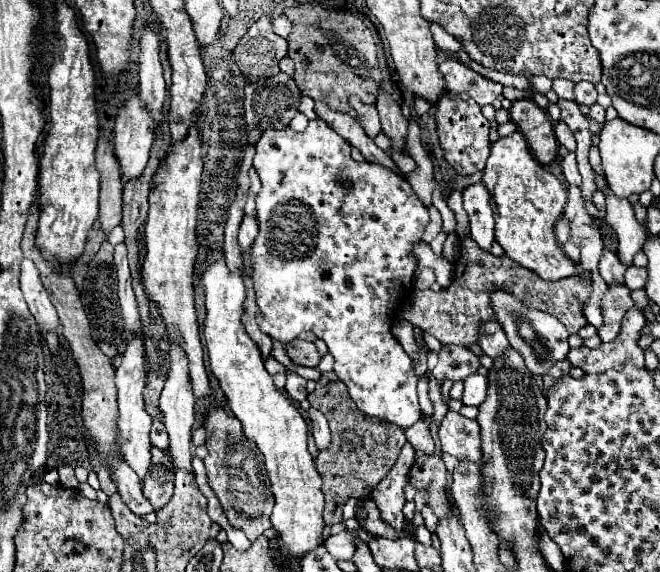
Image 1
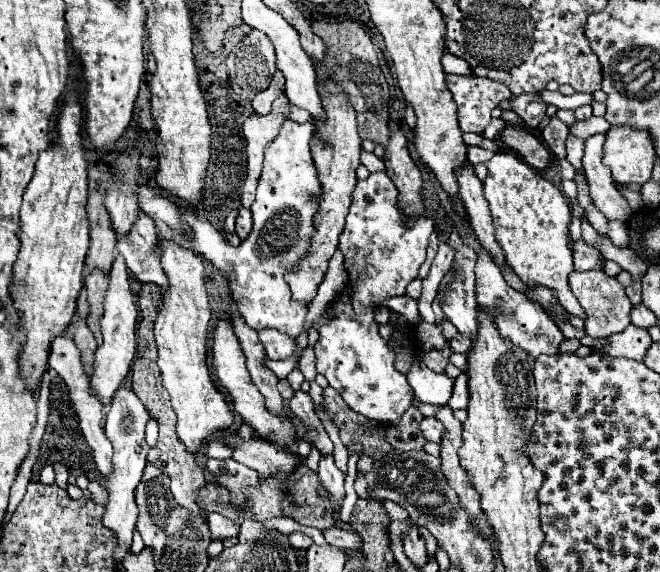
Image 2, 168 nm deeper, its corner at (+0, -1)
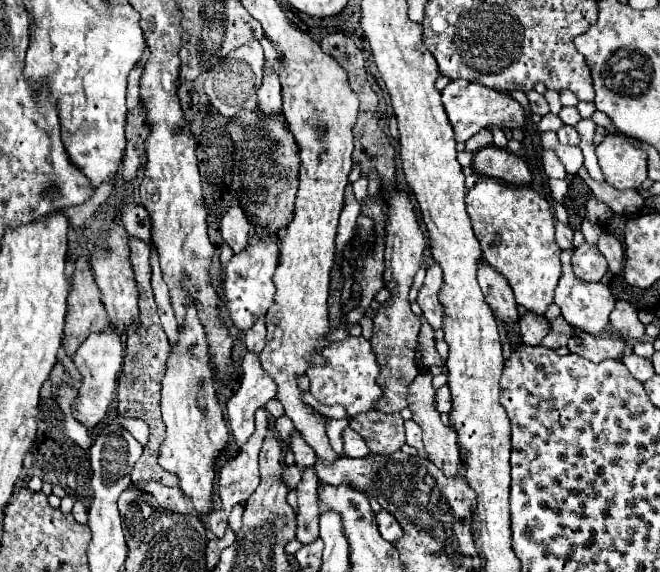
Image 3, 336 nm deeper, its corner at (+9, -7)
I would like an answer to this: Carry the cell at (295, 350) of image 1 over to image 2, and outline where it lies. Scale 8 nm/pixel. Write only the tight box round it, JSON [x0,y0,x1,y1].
[259,330,295,360]

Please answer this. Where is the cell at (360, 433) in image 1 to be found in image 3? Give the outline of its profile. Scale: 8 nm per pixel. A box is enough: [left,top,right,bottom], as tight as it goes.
[136,482,198,516]

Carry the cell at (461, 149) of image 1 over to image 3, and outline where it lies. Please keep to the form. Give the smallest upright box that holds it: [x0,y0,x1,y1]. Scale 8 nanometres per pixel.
[478,258,518,330]

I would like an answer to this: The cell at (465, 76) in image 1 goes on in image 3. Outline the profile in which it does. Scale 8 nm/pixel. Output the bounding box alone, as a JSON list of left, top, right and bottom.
[442,80,524,142]

